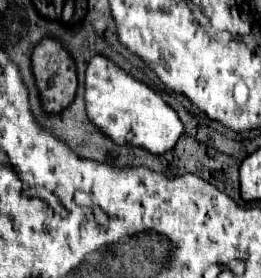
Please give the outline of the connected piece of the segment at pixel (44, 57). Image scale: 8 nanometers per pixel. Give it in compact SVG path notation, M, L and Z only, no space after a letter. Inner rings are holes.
M44 38L32 50L32 72L44 112L62 112L76 94L78 78L74 60L58 40Z

